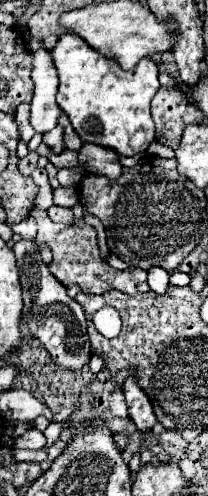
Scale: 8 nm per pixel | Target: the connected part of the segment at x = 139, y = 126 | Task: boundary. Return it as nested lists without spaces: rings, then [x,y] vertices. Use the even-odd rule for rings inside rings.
[[[78,34],[60,36],[52,50],[60,86],[56,102],[70,118],[76,134],[84,142],[112,148],[122,156],[147,153],[154,136],[150,100],[158,92],[158,66],[150,58],[140,60],[132,70],[122,70],[112,58],[90,48]]]

